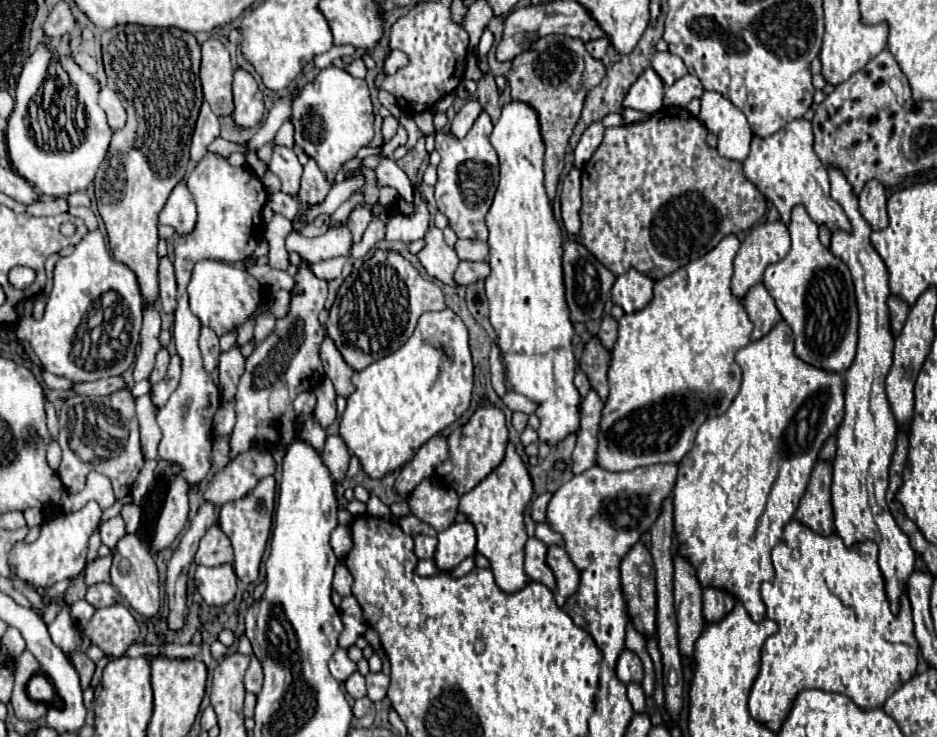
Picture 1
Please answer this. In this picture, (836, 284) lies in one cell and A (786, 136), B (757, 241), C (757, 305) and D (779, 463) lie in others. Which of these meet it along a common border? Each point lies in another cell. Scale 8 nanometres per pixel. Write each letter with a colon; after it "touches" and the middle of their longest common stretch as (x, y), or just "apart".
A: touches (806, 211)
B: touches (784, 256)
C: touches (773, 299)
D: touches (802, 358)

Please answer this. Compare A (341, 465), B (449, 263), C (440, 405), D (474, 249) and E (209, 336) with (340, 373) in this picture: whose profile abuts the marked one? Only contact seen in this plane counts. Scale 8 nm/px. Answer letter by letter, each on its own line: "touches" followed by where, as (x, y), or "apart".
A: apart
B: apart
C: touches (353, 385)
D: apart
E: apart

